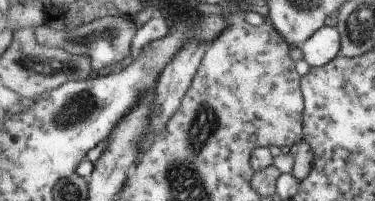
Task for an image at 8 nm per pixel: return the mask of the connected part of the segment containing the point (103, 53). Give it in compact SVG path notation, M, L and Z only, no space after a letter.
M105 17L92 21L88 25L80 25L77 28L53 30L46 23L36 26L32 40L47 48L60 48L74 55L89 55L96 68L110 65L112 61L126 59L131 54L131 42L137 34L137 26L127 17Z

